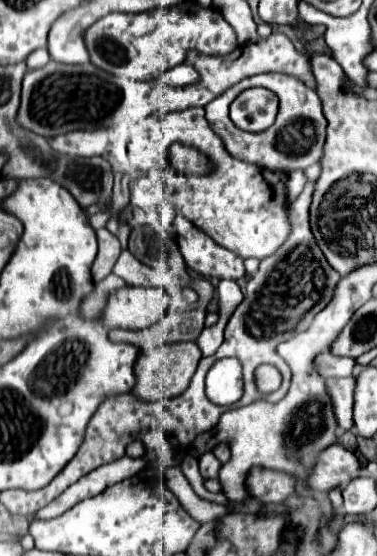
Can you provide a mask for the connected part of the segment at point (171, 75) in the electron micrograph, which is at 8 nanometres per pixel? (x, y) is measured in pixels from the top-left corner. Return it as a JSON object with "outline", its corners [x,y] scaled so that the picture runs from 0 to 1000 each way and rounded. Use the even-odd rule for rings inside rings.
{"outline":[[[472,117],[462,124],[451,124],[446,131],[435,131],[430,138],[446,153],[462,153],[462,156],[483,156],[483,153],[504,153],[504,149],[520,149],[525,146],[525,131],[515,128],[509,117]]]}

